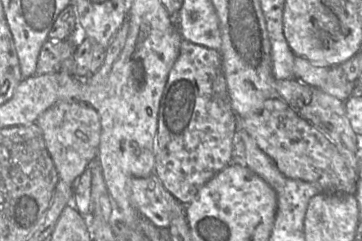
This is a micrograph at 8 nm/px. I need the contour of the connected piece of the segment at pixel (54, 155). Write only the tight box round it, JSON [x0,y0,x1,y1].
[35,101,101,189]

